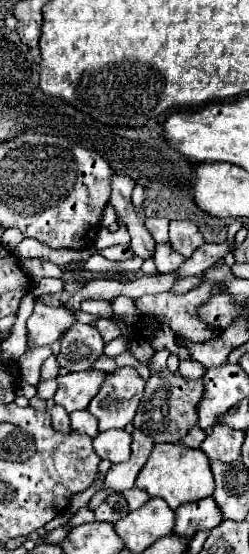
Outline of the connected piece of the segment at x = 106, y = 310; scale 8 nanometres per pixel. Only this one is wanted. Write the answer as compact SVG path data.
M89 299L82 302L82 312L102 316L102 318L110 318L112 316L112 304L106 300Z

